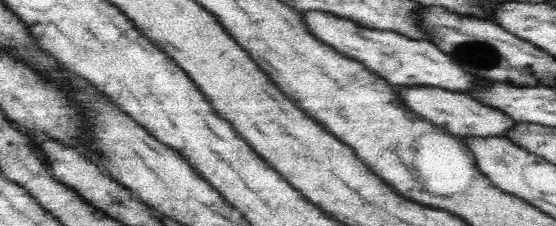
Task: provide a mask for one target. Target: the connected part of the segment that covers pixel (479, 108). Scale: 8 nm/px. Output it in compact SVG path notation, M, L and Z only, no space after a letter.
M401 86L395 87L395 89L397 89L397 95L401 96L401 99L405 102L405 106L411 111L463 140L469 139L469 137L482 137L483 139L491 139L491 137L507 138L517 125L517 122L507 113L486 106L475 98L462 93L451 93L439 87Z

